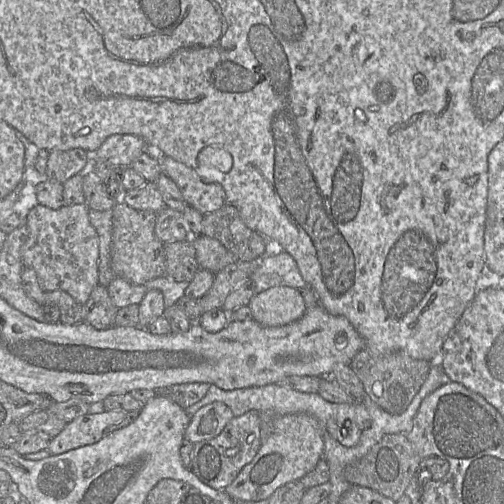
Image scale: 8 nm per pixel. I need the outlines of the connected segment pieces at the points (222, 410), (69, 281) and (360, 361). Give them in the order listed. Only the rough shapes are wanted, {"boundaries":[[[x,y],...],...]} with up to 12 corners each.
{"boundaries":[[[223,402],[209,403],[191,417],[184,438],[215,438],[233,417]],[[84,204],[28,214],[22,251],[44,292],[85,305],[99,238]],[[360,350],[349,364],[366,397],[405,411],[430,361]]]}

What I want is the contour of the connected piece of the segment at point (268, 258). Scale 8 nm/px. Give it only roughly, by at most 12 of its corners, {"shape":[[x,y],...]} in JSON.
{"shape":[[272,249],[255,261],[255,294],[307,286],[294,258]]}

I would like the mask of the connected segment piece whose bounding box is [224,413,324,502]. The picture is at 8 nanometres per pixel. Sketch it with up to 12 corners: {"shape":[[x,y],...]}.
{"shape":[[307,413],[262,421],[253,460],[224,491],[267,500],[323,458]]}

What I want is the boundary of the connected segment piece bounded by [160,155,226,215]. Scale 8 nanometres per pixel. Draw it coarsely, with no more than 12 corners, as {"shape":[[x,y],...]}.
{"shape":[[160,155],[162,173],[188,205],[203,215],[226,203],[220,184]]}

